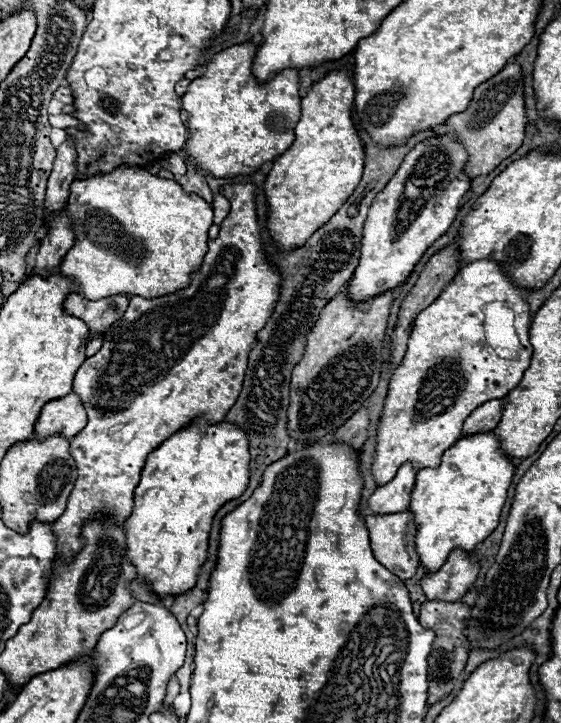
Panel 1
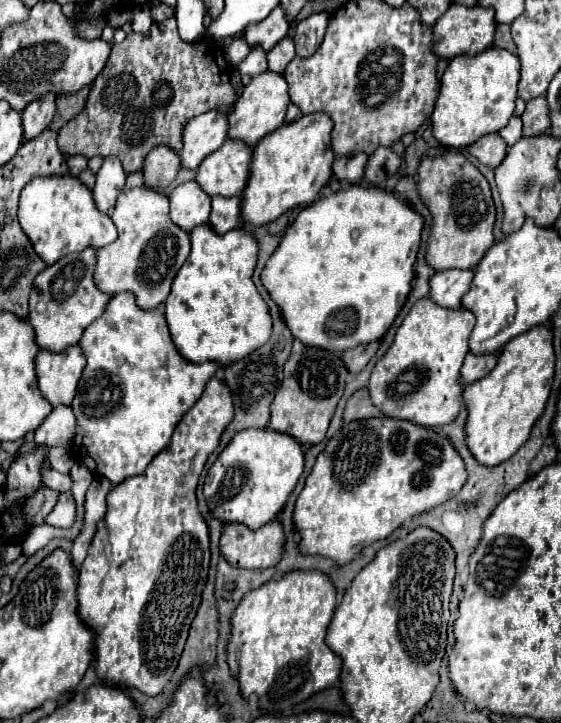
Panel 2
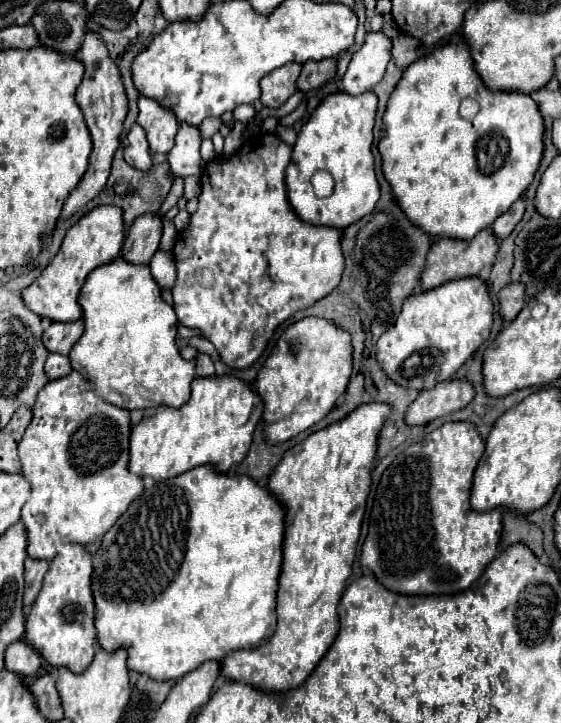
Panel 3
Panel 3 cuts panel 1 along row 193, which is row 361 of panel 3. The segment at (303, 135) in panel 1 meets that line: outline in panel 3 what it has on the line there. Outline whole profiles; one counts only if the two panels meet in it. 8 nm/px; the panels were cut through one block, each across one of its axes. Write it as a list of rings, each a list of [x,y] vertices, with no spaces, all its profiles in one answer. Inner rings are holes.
[[[306,316],[294,324],[290,324],[284,334],[278,338],[276,348],[264,362],[262,370],[256,376],[256,392],[260,392],[264,400],[264,436],[268,444],[286,442],[292,436],[304,432],[318,420],[322,420],[338,402],[348,386],[348,378],[352,374],[352,338],[346,330],[340,330],[336,322],[328,322],[326,318]]]

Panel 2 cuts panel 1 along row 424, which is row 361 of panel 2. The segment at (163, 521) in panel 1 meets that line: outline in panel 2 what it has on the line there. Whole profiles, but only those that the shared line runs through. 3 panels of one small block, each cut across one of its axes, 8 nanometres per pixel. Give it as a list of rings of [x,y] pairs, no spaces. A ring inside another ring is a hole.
[[[208,224],[196,226],[190,238],[190,256],[178,270],[172,292],[164,302],[168,332],[184,360],[194,364],[216,362],[226,368],[260,348],[272,330],[268,306],[252,282],[258,242],[242,228],[216,234]]]

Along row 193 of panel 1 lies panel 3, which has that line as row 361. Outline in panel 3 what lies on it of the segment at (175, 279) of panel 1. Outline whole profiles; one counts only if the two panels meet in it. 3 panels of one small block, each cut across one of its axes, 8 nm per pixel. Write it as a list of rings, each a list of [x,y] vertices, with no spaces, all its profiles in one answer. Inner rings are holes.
[[[124,258],[98,266],[88,278],[80,294],[86,332],[70,352],[70,364],[84,378],[94,380],[94,390],[108,402],[134,410],[158,404],[182,406],[190,398],[190,382],[194,380],[194,362],[186,362],[176,348],[178,318],[170,304],[162,300],[160,286],[146,264],[130,264]]]

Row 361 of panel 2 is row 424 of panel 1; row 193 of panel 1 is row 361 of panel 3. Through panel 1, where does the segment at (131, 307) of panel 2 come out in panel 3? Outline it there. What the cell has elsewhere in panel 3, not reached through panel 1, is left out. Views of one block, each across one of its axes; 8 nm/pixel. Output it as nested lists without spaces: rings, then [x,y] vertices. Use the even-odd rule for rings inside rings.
[[[258,134],[252,136],[244,142],[244,150],[240,148],[238,152],[234,152],[228,160],[220,160],[216,158],[214,162],[210,162],[202,174],[202,194],[200,194],[200,206],[198,210],[192,214],[190,218],[190,226],[186,230],[182,230],[178,234],[178,240],[174,244],[174,260],[176,260],[176,268],[178,268],[178,278],[176,284],[172,288],[172,296],[174,296],[174,310],[176,316],[180,320],[180,324],[202,332],[202,336],[206,340],[210,340],[220,356],[220,360],[232,368],[248,368],[252,366],[260,354],[264,352],[268,340],[272,338],[272,332],[286,320],[290,318],[296,310],[302,308],[310,308],[314,302],[318,302],[320,298],[324,298],[328,292],[332,292],[338,284],[340,284],[340,276],[344,270],[344,254],[342,254],[342,246],[340,246],[340,238],[342,232],[338,228],[330,228],[330,226],[312,226],[308,222],[302,222],[298,218],[298,214],[292,210],[292,206],[288,204],[288,196],[286,196],[286,168],[292,156],[292,148],[288,144],[284,144],[276,134]]]

